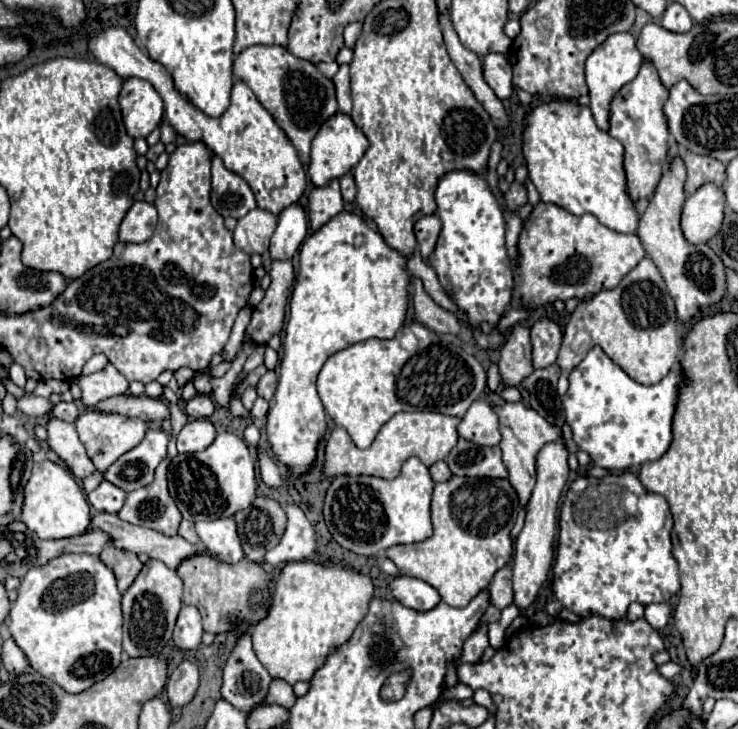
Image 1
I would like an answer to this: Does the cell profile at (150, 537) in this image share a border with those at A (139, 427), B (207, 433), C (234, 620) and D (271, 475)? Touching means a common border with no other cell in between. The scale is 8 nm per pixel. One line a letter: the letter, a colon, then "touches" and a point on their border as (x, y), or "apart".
A: apart
B: apart
C: touches (188, 557)
D: apart

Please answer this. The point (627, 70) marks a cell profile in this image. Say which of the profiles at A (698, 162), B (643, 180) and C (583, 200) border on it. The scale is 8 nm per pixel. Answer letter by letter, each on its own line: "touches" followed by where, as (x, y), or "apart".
A: apart
B: touches (619, 89)
C: touches (595, 120)

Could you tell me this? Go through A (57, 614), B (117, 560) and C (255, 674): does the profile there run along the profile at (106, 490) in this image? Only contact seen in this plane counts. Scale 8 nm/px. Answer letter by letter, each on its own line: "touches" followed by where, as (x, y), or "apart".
A: apart
B: apart
C: apart

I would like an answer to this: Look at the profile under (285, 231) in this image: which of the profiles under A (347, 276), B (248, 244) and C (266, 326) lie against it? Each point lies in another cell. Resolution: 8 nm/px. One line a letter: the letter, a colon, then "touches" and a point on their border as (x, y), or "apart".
A: touches (301, 244)
B: touches (273, 232)
C: touches (281, 260)

